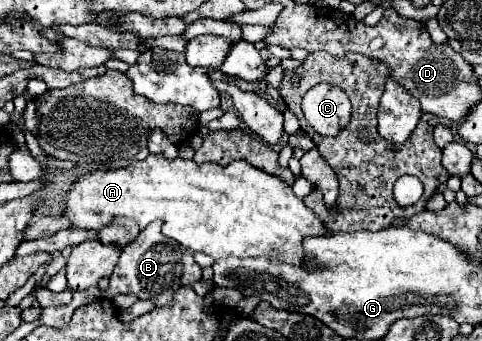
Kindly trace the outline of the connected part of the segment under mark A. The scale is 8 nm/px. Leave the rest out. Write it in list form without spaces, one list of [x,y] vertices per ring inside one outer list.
[[[149,155],[145,161],[133,161],[123,169],[95,171],[79,177],[69,191],[63,217],[67,217],[73,227],[93,231],[99,231],[115,217],[135,219],[141,229],[151,221],[161,219],[165,237],[171,237],[183,247],[201,251],[213,259],[225,259],[229,255],[239,259],[269,257],[271,263],[291,263],[303,269],[315,267],[315,259],[303,249],[303,239],[309,235],[327,235],[323,221],[319,221],[319,217],[303,203],[301,197],[293,193],[287,183],[279,181],[279,177],[263,173],[261,169],[255,169],[253,165],[247,165],[247,161],[231,161],[229,165],[197,165],[195,161],[179,157],[167,161],[163,155]]]

